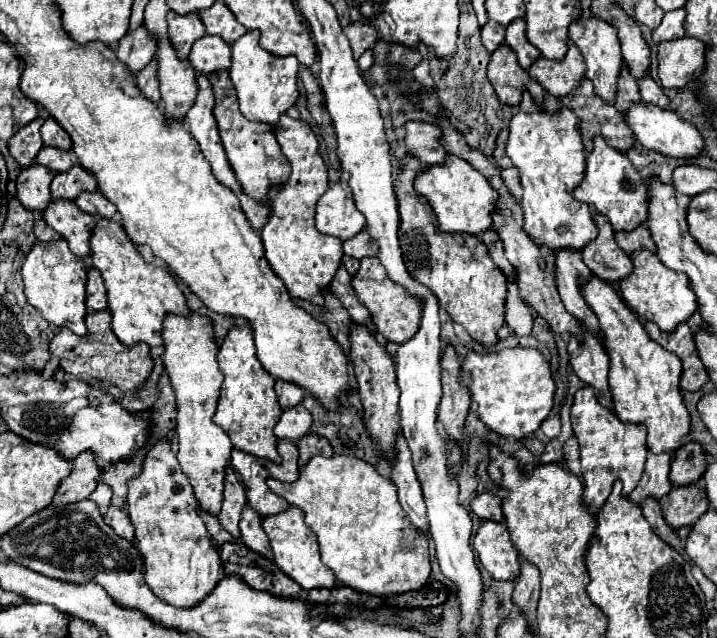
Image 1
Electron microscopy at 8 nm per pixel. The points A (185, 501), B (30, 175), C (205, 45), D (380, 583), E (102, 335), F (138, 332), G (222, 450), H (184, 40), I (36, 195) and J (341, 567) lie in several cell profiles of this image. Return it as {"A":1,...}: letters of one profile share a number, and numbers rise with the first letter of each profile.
{"A":1,"B":2,"C":3,"D":4,"E":5,"F":6,"G":7,"H":8,"I":2,"J":4}

